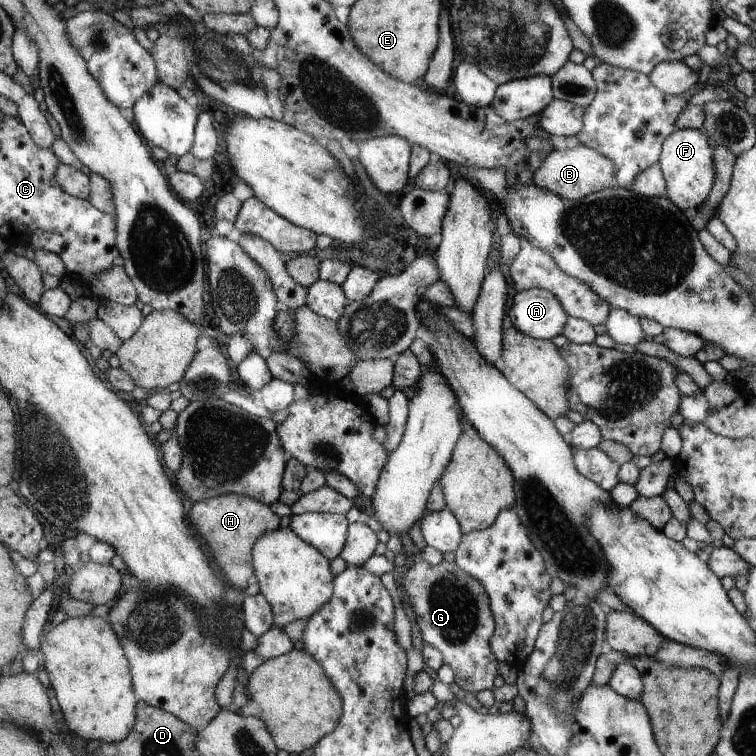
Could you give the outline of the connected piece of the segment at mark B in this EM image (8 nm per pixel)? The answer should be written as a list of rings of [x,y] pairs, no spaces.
[[[586,145],[576,146],[571,150],[553,150],[542,160],[540,167],[534,172],[534,185],[558,194],[567,200],[585,199],[592,193],[606,188],[617,187],[615,166],[612,162]]]

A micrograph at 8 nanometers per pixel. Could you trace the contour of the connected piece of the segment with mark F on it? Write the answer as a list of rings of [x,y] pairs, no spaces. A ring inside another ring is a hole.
[[[676,129],[666,138],[662,155],[657,166],[663,170],[667,187],[666,197],[680,210],[703,207],[714,190],[714,168],[712,166],[712,148],[706,134],[693,129]]]

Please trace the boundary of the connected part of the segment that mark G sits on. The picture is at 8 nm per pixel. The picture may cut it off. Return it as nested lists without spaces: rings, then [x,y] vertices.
[[[417,559],[414,566],[406,572],[403,586],[412,600],[412,608],[416,615],[416,622],[422,631],[424,644],[429,644],[442,653],[444,665],[450,666],[454,671],[454,682],[458,687],[471,693],[472,697],[481,690],[492,690],[492,682],[498,676],[496,664],[499,664],[496,662],[490,644],[492,636],[495,634],[496,623],[489,606],[489,597],[486,595],[483,585],[476,578],[464,573],[455,562],[450,564],[443,561],[438,565],[430,565]]]

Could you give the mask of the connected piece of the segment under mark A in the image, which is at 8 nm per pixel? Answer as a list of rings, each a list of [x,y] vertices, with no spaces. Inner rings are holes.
[[[538,288],[512,291],[506,315],[519,332],[547,340],[562,335],[569,318],[554,294]]]

